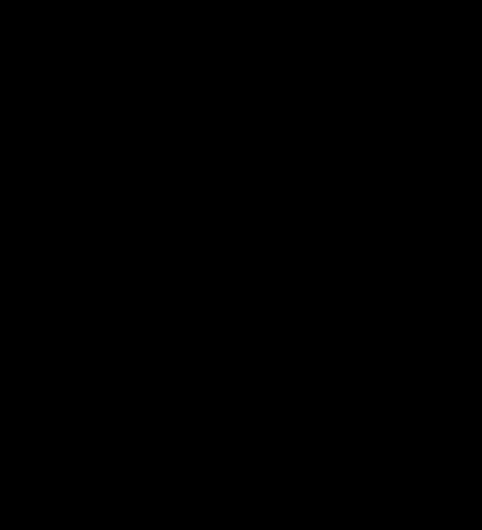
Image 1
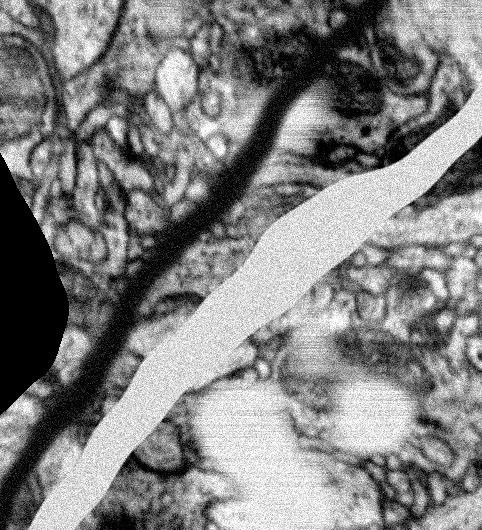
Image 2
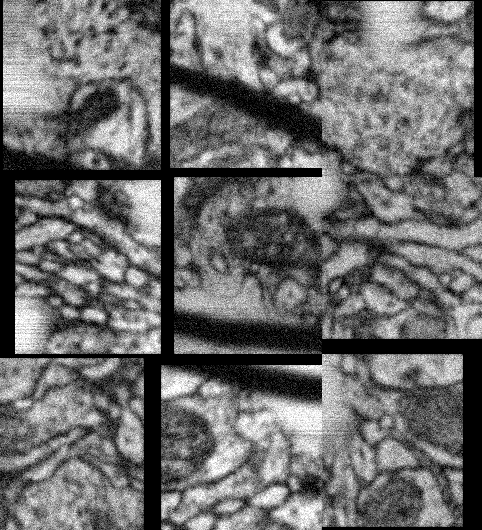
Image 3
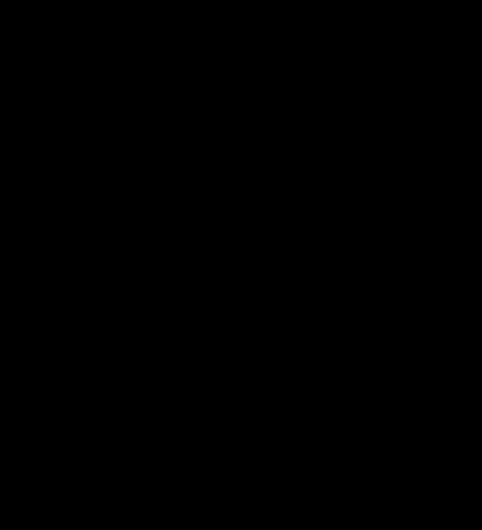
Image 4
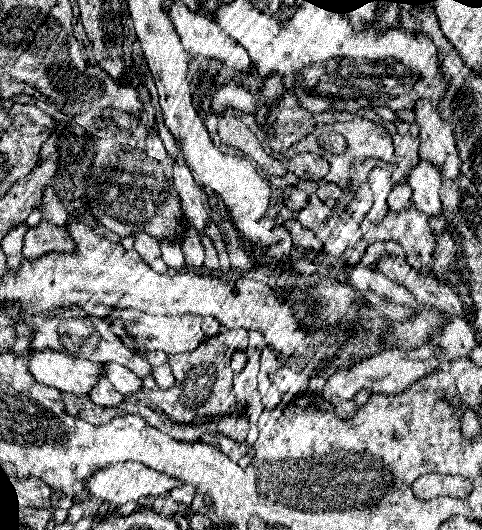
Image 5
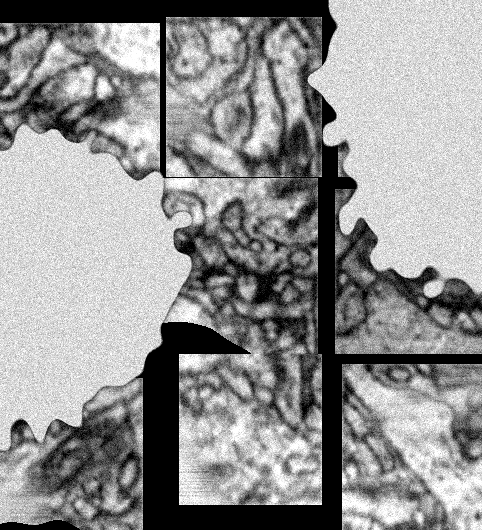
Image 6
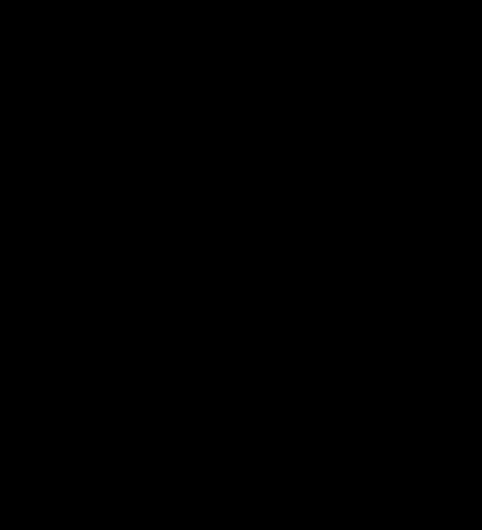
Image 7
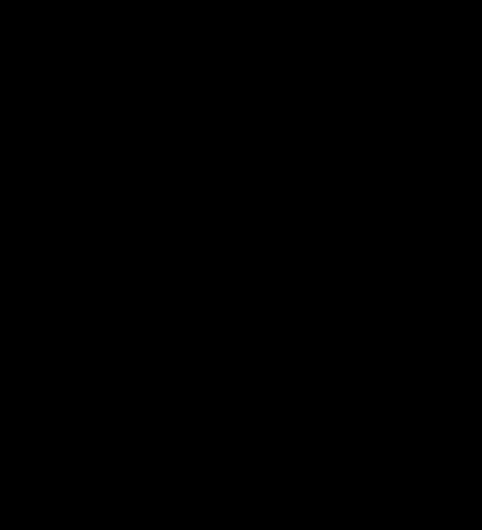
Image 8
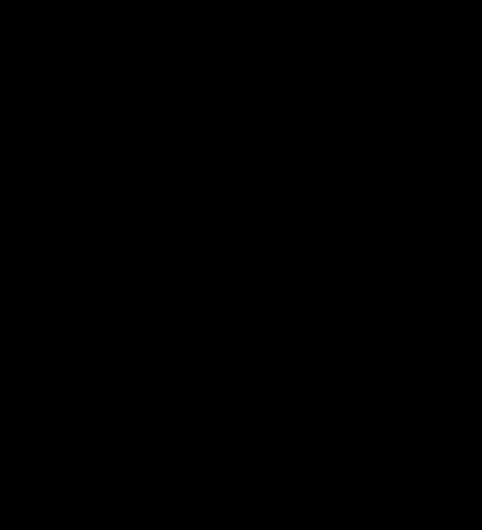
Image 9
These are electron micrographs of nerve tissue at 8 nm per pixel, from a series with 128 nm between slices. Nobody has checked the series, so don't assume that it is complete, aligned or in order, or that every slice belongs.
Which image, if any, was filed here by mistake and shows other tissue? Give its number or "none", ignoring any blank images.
3

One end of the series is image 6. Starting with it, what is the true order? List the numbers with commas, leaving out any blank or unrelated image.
6, 5, 2

